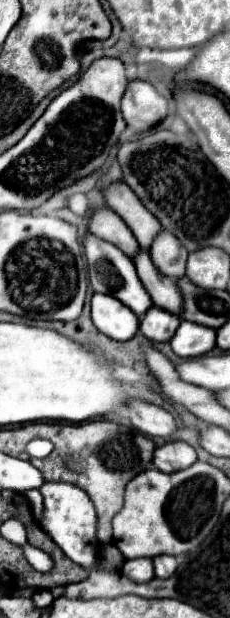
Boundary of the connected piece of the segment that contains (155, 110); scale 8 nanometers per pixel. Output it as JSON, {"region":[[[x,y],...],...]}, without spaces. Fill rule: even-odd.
{"region":[[[129,81],[127,91],[121,101],[123,119],[135,131],[147,131],[165,119],[169,111],[169,101],[157,93],[157,89],[147,81]]]}

